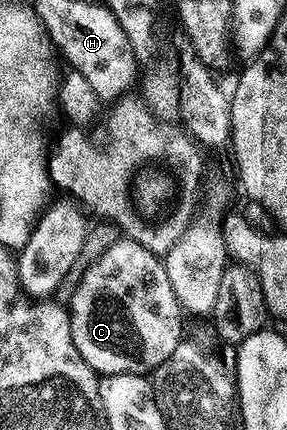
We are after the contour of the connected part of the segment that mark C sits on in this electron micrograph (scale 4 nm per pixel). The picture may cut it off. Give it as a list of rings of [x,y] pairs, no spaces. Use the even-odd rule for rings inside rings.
[[[121,239],[85,271],[79,280],[79,286],[70,294],[69,312],[71,314],[71,334],[73,343],[89,363],[96,374],[116,377],[126,373],[154,374],[159,366],[177,351],[180,341],[184,340],[183,316],[184,310],[173,291],[173,283],[169,283],[167,266],[161,260],[160,254],[151,253],[141,243],[130,239]]]

